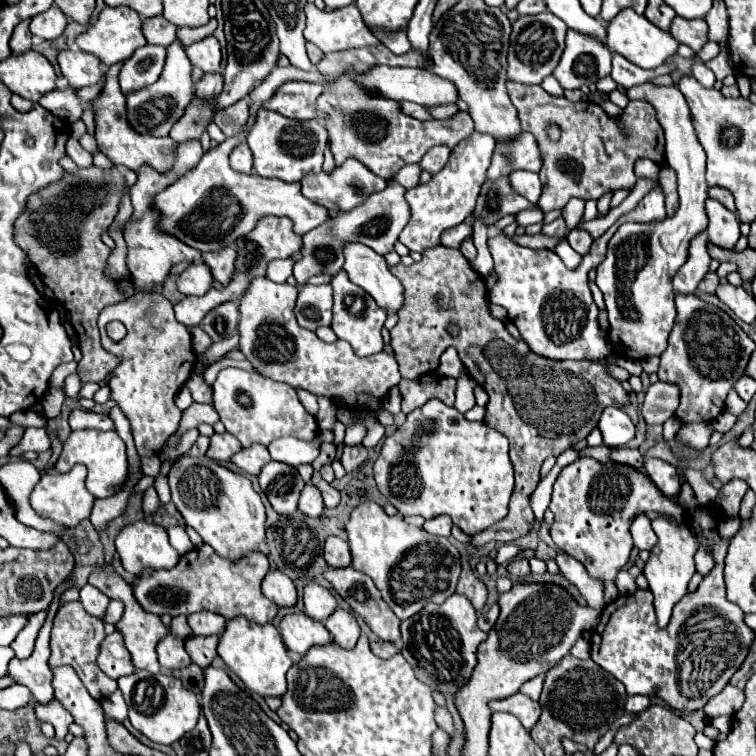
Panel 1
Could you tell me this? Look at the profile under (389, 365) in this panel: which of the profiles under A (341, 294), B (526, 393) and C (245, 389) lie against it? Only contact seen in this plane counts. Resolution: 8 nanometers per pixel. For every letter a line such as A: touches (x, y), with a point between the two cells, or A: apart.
A: touches (354, 351)
B: touches (398, 368)
C: touches (275, 380)

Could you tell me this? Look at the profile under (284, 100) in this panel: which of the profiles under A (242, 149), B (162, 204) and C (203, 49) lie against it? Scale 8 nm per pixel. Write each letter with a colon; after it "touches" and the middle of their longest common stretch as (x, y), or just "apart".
A: apart
B: touches (288, 81)
C: apart

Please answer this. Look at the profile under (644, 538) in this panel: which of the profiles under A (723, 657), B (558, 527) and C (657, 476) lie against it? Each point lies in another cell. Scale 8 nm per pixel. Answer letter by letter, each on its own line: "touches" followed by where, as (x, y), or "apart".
A: apart
B: touches (629, 528)
C: apart

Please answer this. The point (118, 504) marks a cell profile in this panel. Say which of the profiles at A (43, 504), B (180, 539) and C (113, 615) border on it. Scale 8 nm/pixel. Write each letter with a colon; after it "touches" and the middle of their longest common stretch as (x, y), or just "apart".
A: touches (92, 508)
B: apart
C: apart

